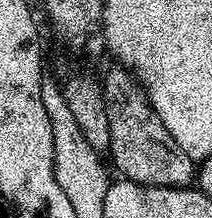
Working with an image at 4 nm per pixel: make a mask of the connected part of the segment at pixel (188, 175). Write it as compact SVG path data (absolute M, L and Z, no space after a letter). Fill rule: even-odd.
M114 66L106 80L104 76L102 92L106 95L110 127L108 156L114 159L117 175L123 180L131 180L144 186L191 187L196 180L196 162L188 158L188 154L184 154L180 146L176 146L176 138L172 138L164 122L160 122L138 77L121 66Z

